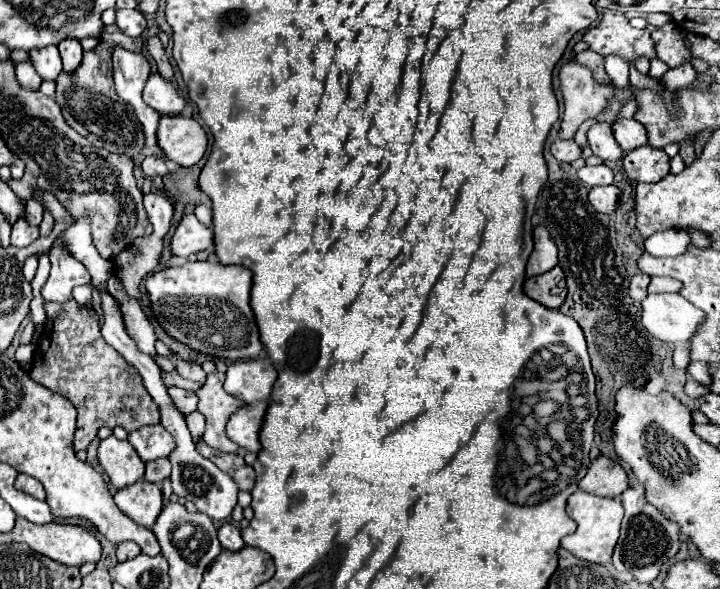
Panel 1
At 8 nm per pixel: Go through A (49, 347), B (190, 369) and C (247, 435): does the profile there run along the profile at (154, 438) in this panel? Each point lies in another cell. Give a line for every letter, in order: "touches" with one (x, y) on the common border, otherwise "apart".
A: touches (144, 426)
B: apart
C: apart

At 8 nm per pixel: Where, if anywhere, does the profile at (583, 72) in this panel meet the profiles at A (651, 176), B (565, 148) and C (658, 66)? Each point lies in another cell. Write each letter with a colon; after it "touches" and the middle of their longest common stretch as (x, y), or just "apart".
A: apart
B: touches (565, 139)
C: apart

